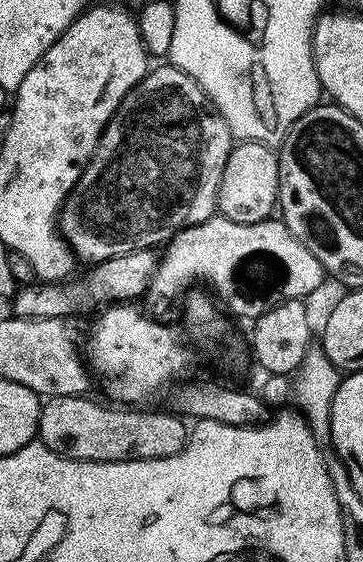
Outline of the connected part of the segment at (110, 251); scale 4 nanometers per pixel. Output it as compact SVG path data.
M161 65L165 66L150 69L145 78L127 92L101 134L87 168L61 206L61 237L80 261L82 258L89 262L85 264L160 247L180 230L214 217L217 210L223 168L227 168L227 156L233 151L235 139L227 120L214 108L200 84L178 66Z

